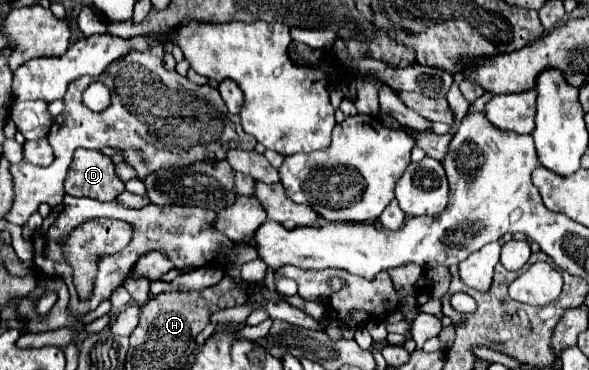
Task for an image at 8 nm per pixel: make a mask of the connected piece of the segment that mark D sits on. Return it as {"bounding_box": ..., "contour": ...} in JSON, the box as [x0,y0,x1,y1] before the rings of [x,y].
{"bounding_box":[65,149,125,201],"contour":[[[79,149],[67,173],[65,191],[73,197],[91,197],[95,201],[113,201],[125,191],[125,183],[115,175],[115,165],[99,151]]]}

